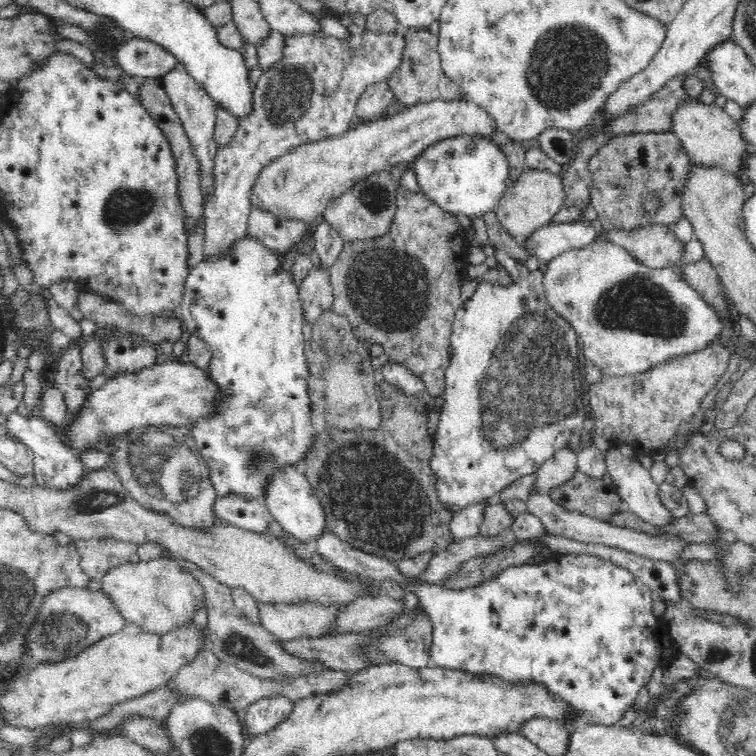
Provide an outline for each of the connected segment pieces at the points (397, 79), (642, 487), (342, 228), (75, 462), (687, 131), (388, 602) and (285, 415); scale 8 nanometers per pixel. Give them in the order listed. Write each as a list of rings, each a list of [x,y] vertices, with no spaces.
[[[405,28],[402,29],[402,33],[406,43],[403,61],[392,74],[392,78],[387,80],[387,84],[394,91],[395,101],[398,101],[401,107],[433,102],[438,98],[438,80],[446,76],[441,68],[440,55],[436,48],[437,36],[430,33],[428,28]]]
[[[613,445],[605,454],[607,474],[617,484],[617,493],[621,496],[625,506],[644,519],[644,522],[656,526],[666,526],[666,524],[674,522],[675,516],[660,500],[659,483],[652,478],[651,471],[640,464],[636,456],[638,456],[638,451],[632,454],[632,456],[624,456],[624,454],[620,453],[618,447]]]
[[[390,173],[371,174],[334,201],[330,201],[321,218],[340,234],[345,243],[366,241],[385,235],[390,230],[392,222],[395,221],[397,187]]]
[[[18,411],[7,415],[3,425],[5,425],[6,434],[15,436],[30,450],[33,450],[33,474],[36,476],[37,484],[41,487],[54,490],[74,489],[86,477],[87,470],[79,454],[68,445],[64,435],[56,426],[45,423],[35,413],[24,417]]]
[[[688,102],[676,110],[675,125],[670,131],[680,138],[694,166],[719,168],[744,183],[748,181],[746,162],[751,157],[751,148],[744,141],[741,126],[720,106]]]
[[[387,594],[374,595],[361,595],[357,597],[346,609],[340,612],[339,626],[340,630],[336,630],[336,633],[360,633],[368,632],[369,630],[376,630],[378,628],[384,628],[392,622],[395,616],[398,616],[404,610],[405,602],[400,600],[394,600]]]
[[[248,231],[241,235],[240,238],[233,239],[223,249],[205,255],[200,262],[196,262],[192,266],[186,279],[186,294],[183,298],[183,304],[179,306],[178,310],[184,331],[188,339],[200,337],[207,344],[207,348],[212,355],[208,373],[227,393],[227,400],[220,404],[222,409],[215,416],[203,418],[190,426],[191,434],[195,440],[193,449],[204,458],[209,468],[210,480],[218,495],[241,494],[245,498],[263,498],[264,489],[261,487],[264,486],[264,478],[268,478],[272,468],[284,466],[284,462],[301,465],[301,460],[304,459],[305,452],[308,451],[310,444],[312,444],[313,436],[316,434],[310,414],[312,404],[308,396],[308,387],[306,387],[308,364],[304,355],[305,341],[304,332],[302,332],[302,326],[304,326],[305,322],[298,288],[294,284],[292,271],[290,271],[289,259],[290,257],[277,253],[270,246],[266,246],[259,238],[255,238],[255,235],[249,234]]]

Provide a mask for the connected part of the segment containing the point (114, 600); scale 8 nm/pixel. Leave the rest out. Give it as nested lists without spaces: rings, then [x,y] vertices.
[[[164,559],[110,567],[93,586],[105,595],[127,625],[160,635],[172,631],[178,624],[193,621],[194,612],[205,600],[196,580],[182,574],[175,562]]]

